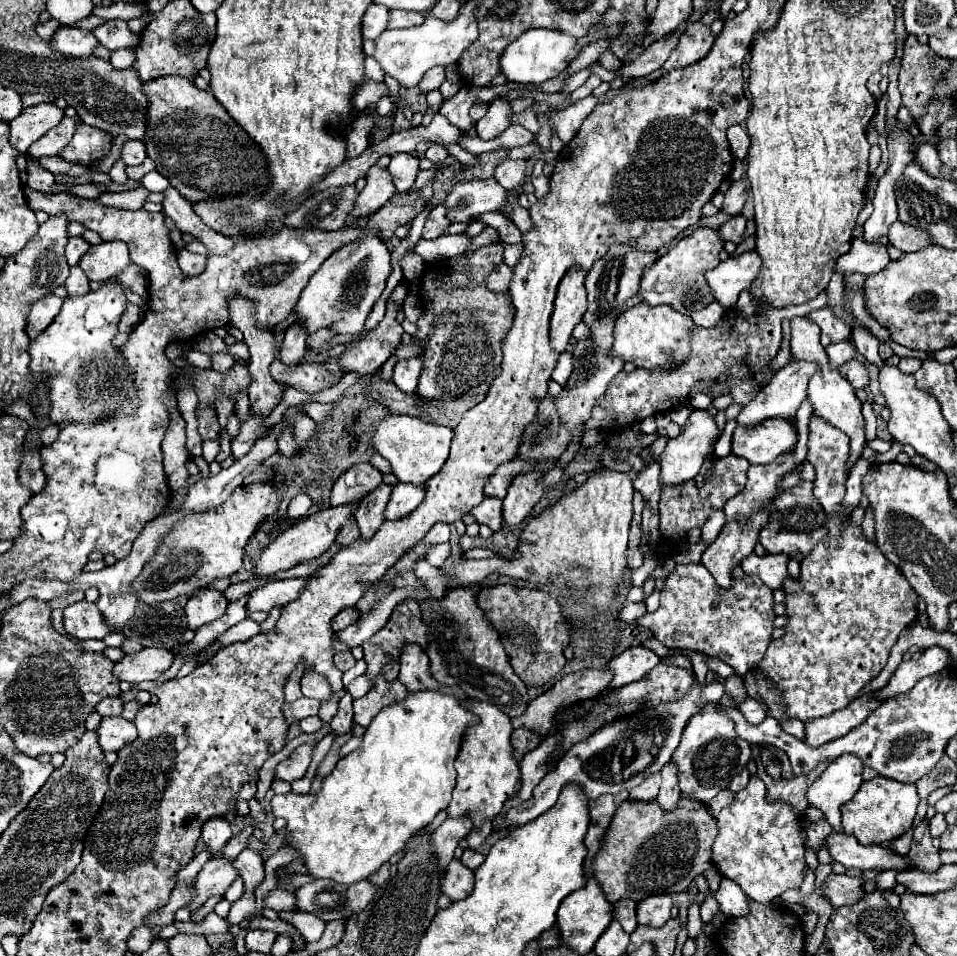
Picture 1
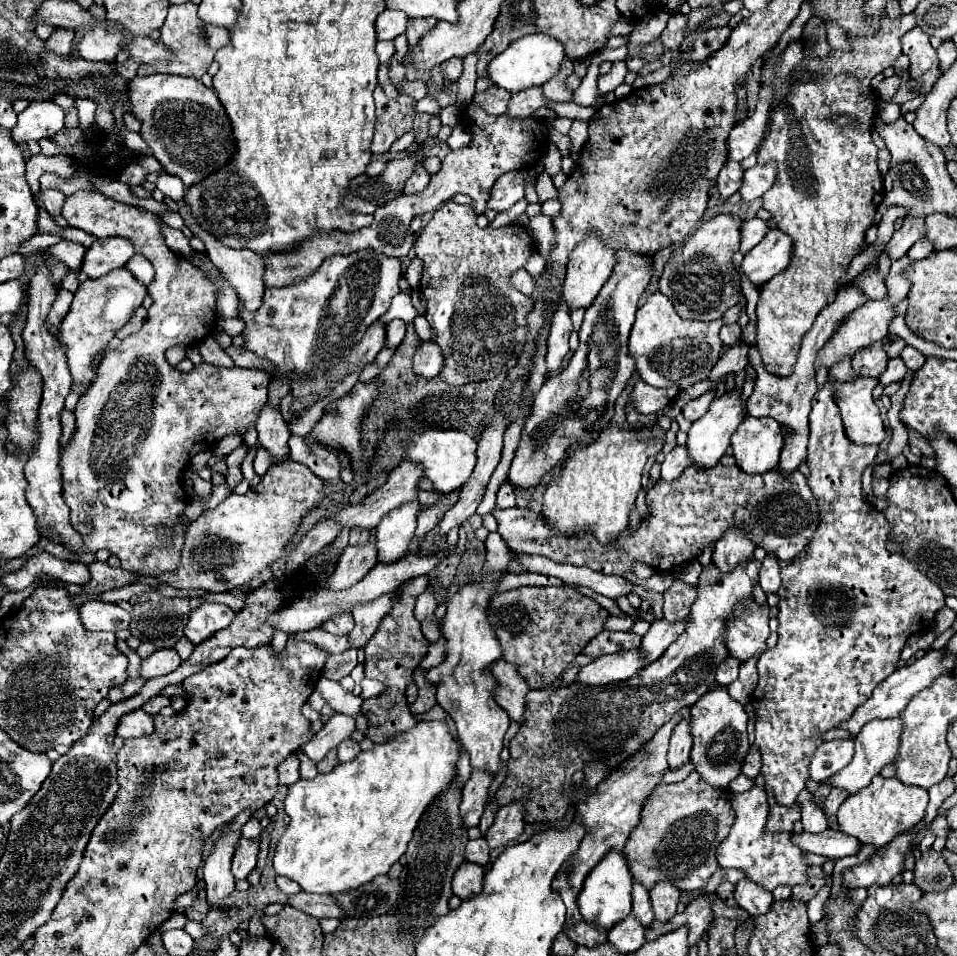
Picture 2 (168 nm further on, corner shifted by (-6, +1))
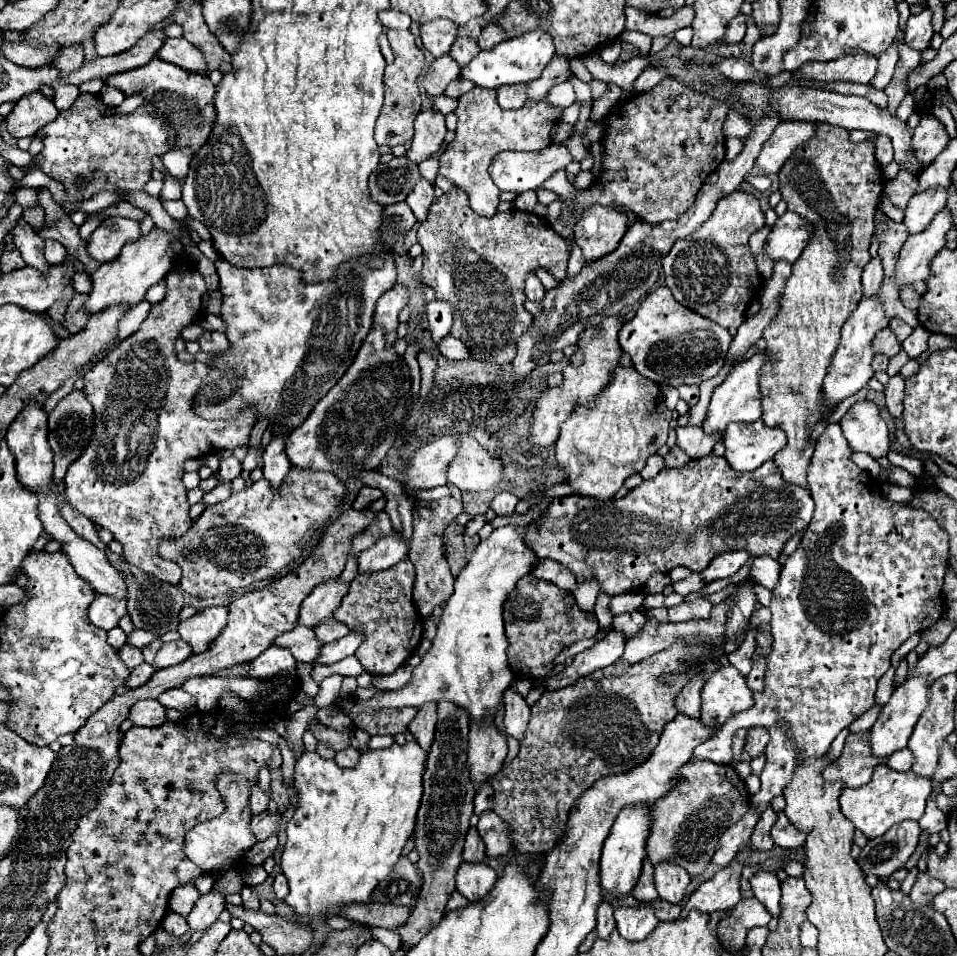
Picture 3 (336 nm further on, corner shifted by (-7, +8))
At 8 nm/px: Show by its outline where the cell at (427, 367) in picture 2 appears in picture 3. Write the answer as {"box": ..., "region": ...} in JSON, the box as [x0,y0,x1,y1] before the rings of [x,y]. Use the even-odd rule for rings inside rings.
{"box":[438,336,470,360],"region":[[[446,336],[438,344],[438,350],[448,360],[468,360],[470,358],[470,348],[466,346],[466,342],[462,342],[460,338],[454,338],[454,336]]]}

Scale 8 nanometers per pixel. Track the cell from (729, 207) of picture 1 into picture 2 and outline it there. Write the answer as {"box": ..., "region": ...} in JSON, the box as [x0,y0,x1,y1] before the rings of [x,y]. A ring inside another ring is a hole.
{"box":[739,163,777,203],"region":[[[773,163],[765,165],[765,167],[757,165],[757,167],[747,169],[745,175],[743,175],[743,185],[741,185],[741,189],[739,189],[741,199],[743,199],[745,203],[751,203],[751,201],[759,199],[759,197],[773,185],[775,175],[777,175],[777,169],[775,169]]]}

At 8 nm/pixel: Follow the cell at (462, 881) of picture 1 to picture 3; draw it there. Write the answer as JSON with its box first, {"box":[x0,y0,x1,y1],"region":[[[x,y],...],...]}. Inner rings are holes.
{"box":[456,862,498,902],"region":[[[464,862],[458,868],[456,890],[462,896],[466,896],[470,902],[476,902],[476,900],[486,898],[486,894],[490,894],[496,880],[498,880],[498,876],[490,866],[482,864],[482,862],[476,862],[476,864]]]}

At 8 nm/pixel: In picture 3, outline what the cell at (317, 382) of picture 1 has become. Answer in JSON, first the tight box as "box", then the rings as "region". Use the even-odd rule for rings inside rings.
{"box":[198,332,228,354],"region":[[[206,332],[202,334],[202,338],[198,338],[198,344],[202,352],[210,352],[210,354],[228,350],[228,338],[224,332]]]}

